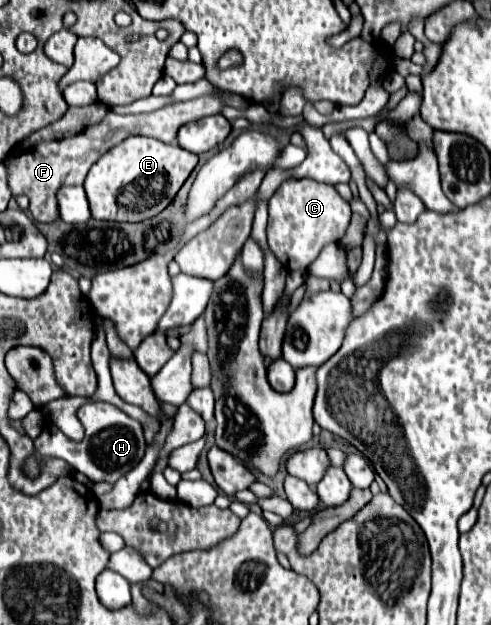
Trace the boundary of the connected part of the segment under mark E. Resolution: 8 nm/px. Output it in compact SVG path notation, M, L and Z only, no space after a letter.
M129 137L107 151L87 173L83 183L91 217L103 221L145 221L159 215L177 195L193 167L197 155L179 145L159 143L149 137Z

